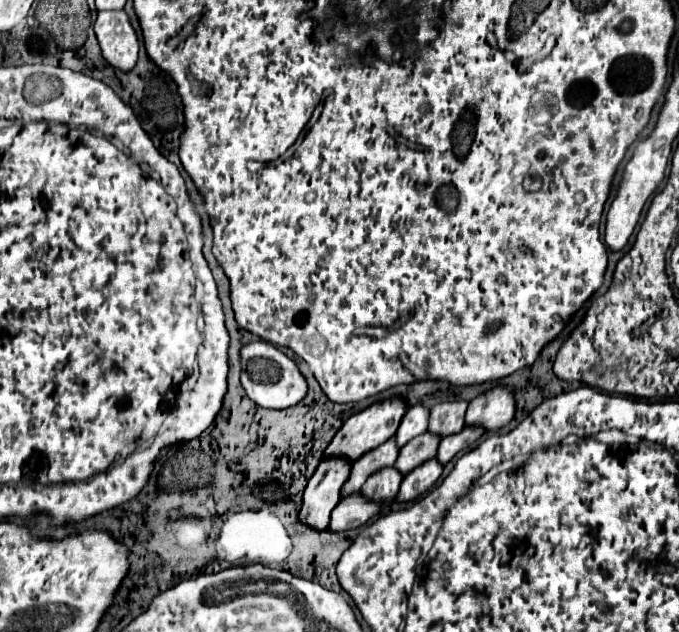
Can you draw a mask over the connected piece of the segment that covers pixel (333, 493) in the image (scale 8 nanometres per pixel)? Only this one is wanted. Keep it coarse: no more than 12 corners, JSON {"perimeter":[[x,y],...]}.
{"perimeter":[[326,457],[304,491],[300,521],[326,529],[352,461]]}

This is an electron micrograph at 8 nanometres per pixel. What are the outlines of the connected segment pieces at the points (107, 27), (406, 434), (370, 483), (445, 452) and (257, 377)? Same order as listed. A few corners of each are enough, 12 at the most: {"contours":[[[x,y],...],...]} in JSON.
{"contours":[[[124,9],[100,11],[94,23],[106,61],[130,71],[138,35]],[[412,405],[398,431],[398,447],[428,429],[430,409]],[[396,467],[372,473],[362,485],[370,499],[396,497],[402,473]],[[466,425],[460,433],[442,439],[438,461],[448,463],[472,447],[484,429]],[[278,347],[242,349],[242,387],[256,405],[292,407],[306,377]]]}

